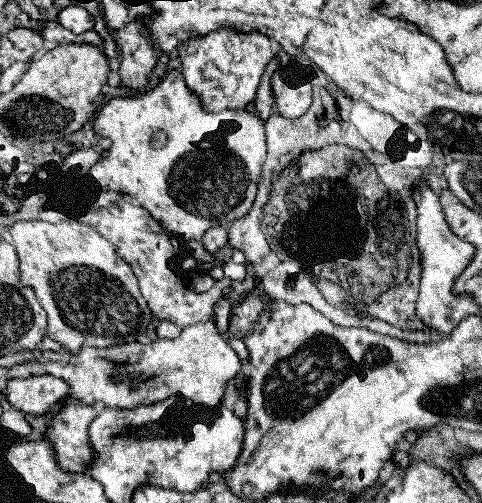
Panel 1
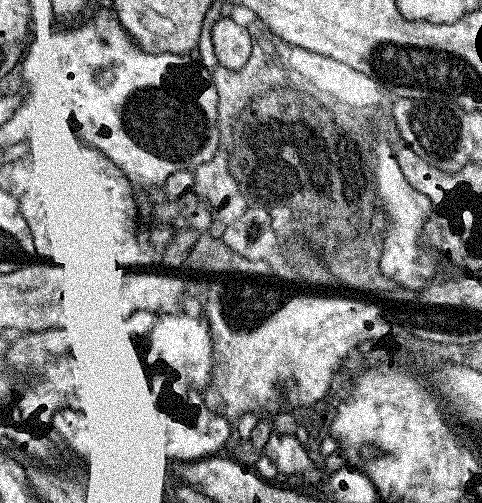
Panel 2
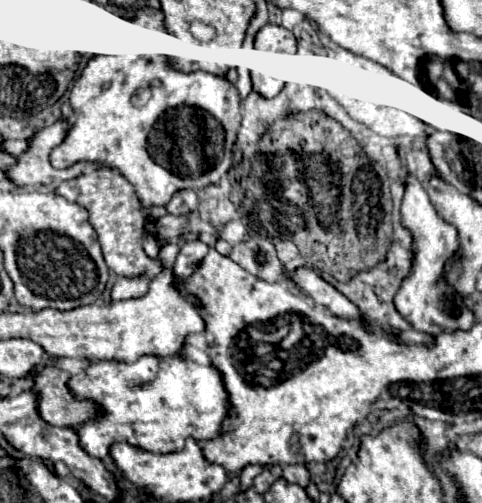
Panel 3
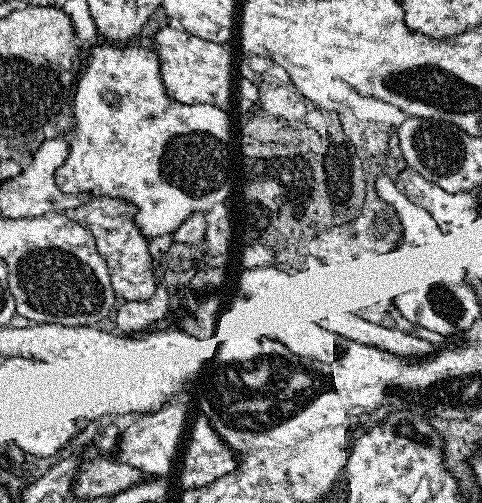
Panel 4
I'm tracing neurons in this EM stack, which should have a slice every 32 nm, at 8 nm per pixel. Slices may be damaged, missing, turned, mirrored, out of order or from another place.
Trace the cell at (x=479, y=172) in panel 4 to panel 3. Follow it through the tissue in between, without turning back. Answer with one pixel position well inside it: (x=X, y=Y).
(x=474, y=164)

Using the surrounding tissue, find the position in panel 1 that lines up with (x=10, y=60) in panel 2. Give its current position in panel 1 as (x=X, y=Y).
(x=80, y=118)

